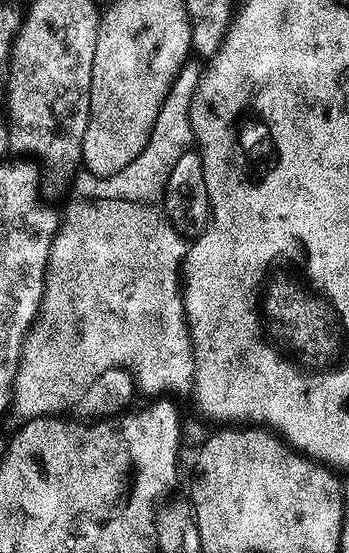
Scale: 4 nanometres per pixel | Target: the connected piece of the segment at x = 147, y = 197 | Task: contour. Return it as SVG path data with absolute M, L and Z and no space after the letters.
M195 62L185 64L176 81L172 83L172 89L168 92L168 97L162 102L158 110L158 118L154 122L154 130L138 158L126 166L126 170L118 170L118 174L113 176L96 176L87 170L81 170L72 178L71 191L76 191L75 195L81 200L121 200L122 202L138 202L139 204L159 205L164 199L166 181L170 178L170 170L178 163L178 158L186 154L193 147L192 127L190 126L190 102L194 98L194 90L200 81L201 65Z

